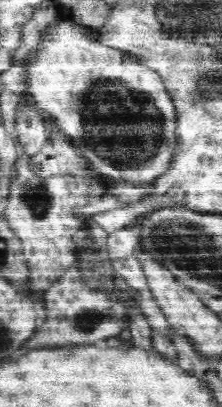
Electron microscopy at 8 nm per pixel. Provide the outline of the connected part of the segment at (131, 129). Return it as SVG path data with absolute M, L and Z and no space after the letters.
M66 19L58 27L48 26L45 34L40 44L42 49L32 55L32 65L27 68L27 93L38 109L45 110L54 121L58 121L61 129L73 138L84 155L88 155L93 168L111 183L147 184L168 173L174 167L180 140L177 134L178 111L164 87L164 79L133 57L99 44L94 31L82 29Z

